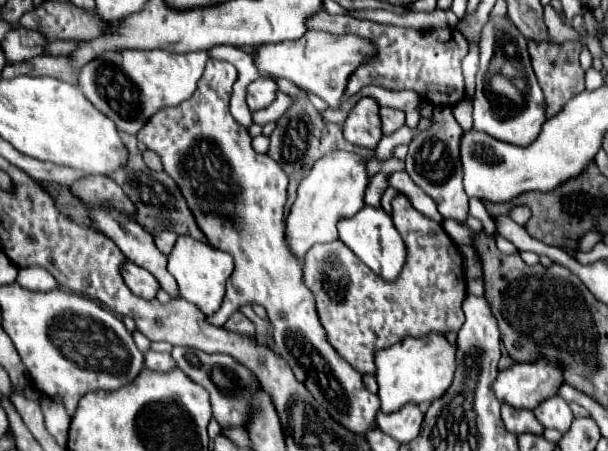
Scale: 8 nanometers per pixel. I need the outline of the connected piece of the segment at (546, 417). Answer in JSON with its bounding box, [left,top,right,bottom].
[534,395,572,433]

